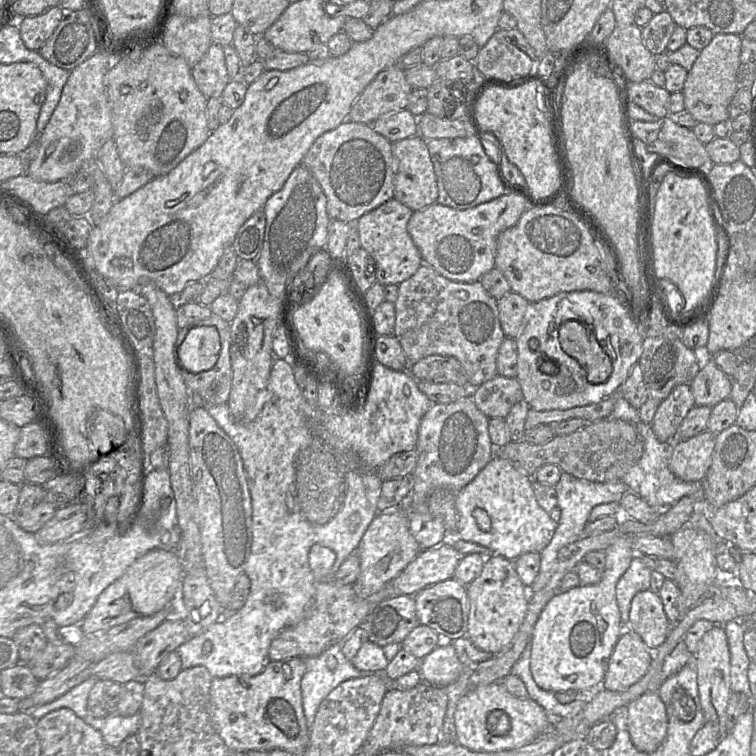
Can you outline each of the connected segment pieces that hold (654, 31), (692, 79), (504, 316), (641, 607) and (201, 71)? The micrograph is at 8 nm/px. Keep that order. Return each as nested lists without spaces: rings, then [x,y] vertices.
[[[667,11],[654,14],[649,23],[641,28],[644,45],[653,55],[668,51],[667,44],[676,26]]]
[[[714,34],[688,71],[682,93],[685,110],[697,122],[715,125],[729,118],[729,105],[737,89],[742,35]]]
[[[513,291],[496,300],[505,337],[516,338],[522,327],[525,312],[530,302]]]
[[[650,589],[638,592],[631,601],[629,626],[649,649],[660,646],[670,630],[662,601]]]
[[[211,43],[202,59],[192,68],[192,75],[198,89],[207,99],[222,96],[230,80],[223,47]]]

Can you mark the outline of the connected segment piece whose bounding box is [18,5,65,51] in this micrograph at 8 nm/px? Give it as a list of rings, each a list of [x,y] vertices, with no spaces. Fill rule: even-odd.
[[[57,5],[38,15],[18,18],[20,36],[25,46],[39,51],[59,25],[64,13],[65,10]]]

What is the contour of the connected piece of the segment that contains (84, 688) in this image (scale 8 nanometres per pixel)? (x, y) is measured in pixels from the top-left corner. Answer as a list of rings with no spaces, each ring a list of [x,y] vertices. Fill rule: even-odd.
[[[89,678],[76,685],[54,701],[44,704],[32,711],[31,716],[39,720],[51,711],[60,708],[71,709],[78,717],[85,718],[88,715],[88,695],[97,678]]]

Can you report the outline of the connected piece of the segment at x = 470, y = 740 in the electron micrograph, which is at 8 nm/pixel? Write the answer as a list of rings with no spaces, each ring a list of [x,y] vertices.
[[[494,682],[465,693],[457,703],[454,721],[458,743],[471,751],[497,752],[531,742],[553,722],[553,717],[532,698],[515,697]]]

